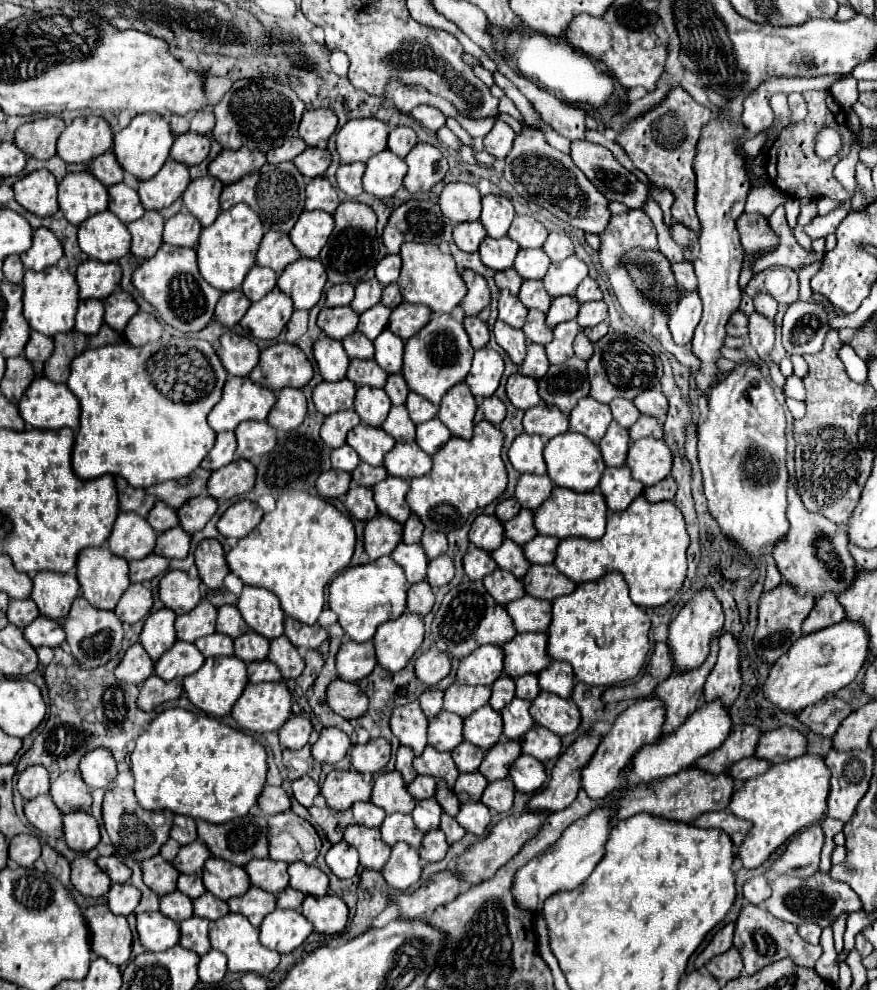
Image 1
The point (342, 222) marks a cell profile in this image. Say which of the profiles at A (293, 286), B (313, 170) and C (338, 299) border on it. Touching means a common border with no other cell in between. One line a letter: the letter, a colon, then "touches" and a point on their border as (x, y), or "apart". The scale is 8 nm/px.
A: touches (324, 267)
B: apart
C: touches (345, 282)

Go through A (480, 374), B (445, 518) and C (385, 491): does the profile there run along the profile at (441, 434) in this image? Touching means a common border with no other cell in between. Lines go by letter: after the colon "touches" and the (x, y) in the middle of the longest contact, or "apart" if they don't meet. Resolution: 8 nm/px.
A: apart
B: touches (442, 446)
C: apart

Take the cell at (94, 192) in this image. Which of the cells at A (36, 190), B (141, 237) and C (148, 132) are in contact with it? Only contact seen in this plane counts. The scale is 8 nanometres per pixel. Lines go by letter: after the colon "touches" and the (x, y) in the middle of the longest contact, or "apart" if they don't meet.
A: touches (57, 198)
B: apart
C: apart

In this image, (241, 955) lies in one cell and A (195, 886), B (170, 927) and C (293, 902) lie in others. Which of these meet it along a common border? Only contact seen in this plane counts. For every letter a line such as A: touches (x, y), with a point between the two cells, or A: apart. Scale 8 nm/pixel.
A: apart
B: apart
C: apart

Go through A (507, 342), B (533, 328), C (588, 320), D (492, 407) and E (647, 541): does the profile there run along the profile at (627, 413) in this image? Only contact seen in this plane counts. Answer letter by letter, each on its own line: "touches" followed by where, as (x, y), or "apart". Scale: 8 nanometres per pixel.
A: apart
B: apart
C: apart
D: apart
E: apart

